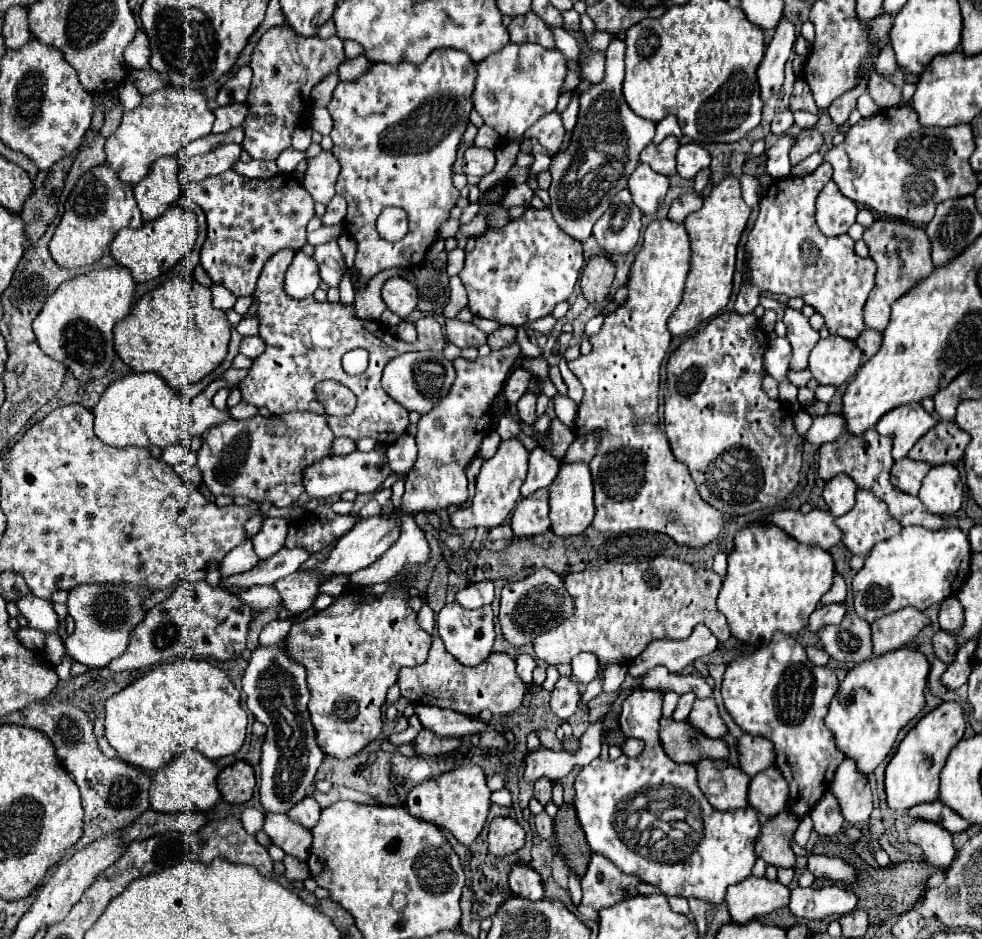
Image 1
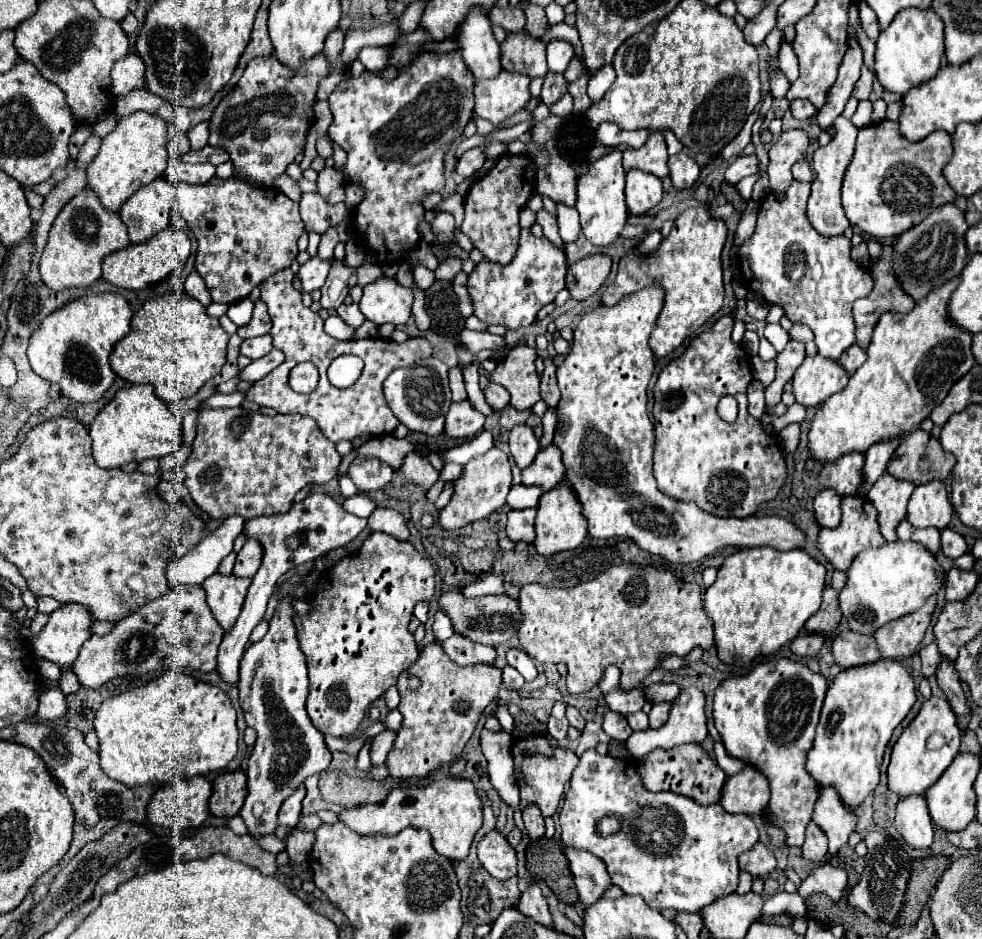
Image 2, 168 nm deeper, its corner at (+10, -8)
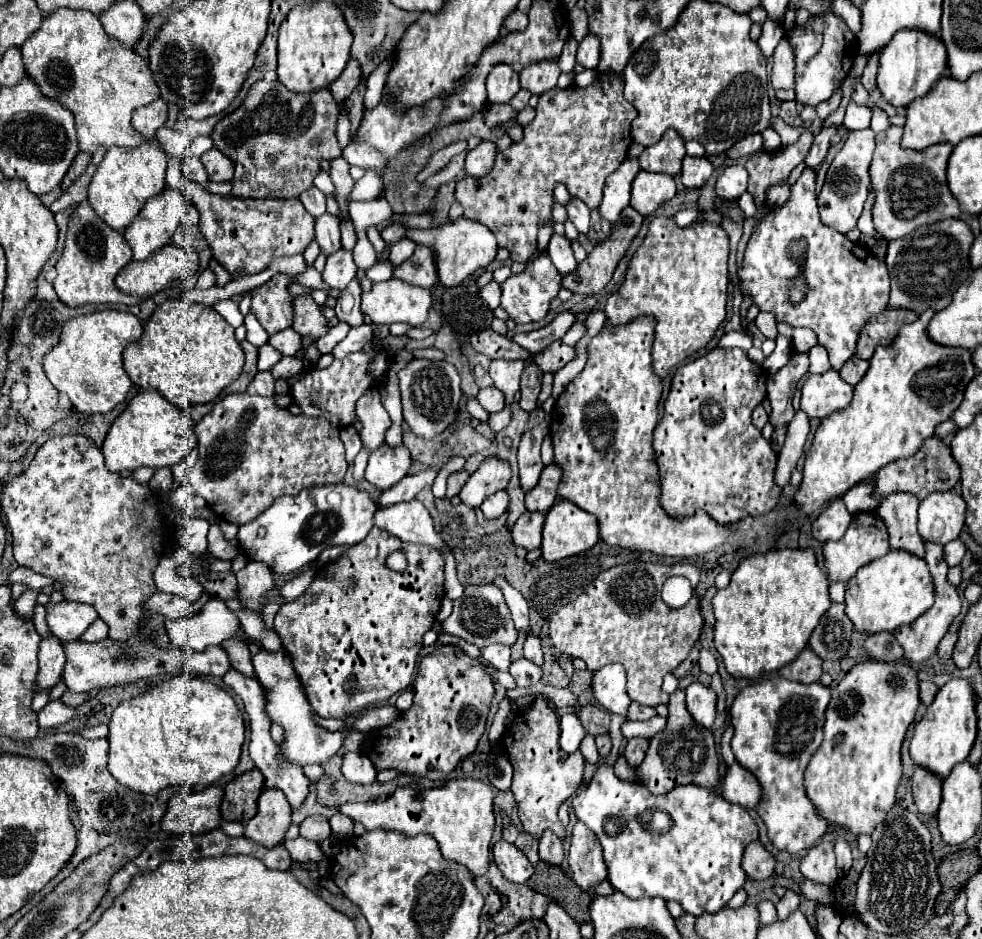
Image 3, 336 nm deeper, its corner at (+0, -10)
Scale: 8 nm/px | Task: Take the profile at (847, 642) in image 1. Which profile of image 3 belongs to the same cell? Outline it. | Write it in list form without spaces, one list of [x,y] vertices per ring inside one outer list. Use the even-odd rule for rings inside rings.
[[[892,633],[870,635],[864,647],[874,655],[876,661],[900,661],[904,657],[904,649],[898,645]]]

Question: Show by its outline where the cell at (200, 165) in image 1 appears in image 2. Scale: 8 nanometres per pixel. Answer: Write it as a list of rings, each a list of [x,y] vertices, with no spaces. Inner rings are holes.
[[[180,161],[178,165],[178,179],[186,181],[186,183],[206,183],[214,177],[214,165],[210,163],[184,163]]]

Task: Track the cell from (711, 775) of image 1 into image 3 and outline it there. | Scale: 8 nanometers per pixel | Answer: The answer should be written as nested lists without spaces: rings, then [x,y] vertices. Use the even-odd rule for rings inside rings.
[[[668,719],[664,731],[650,739],[646,759],[636,767],[640,783],[644,783],[652,793],[666,793],[676,785],[700,785],[716,789],[718,785],[718,755],[714,747],[712,731],[700,727],[694,719]]]

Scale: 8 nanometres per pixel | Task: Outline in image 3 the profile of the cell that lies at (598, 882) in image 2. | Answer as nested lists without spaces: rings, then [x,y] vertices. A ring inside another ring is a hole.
[[[578,821],[572,829],[568,865],[574,883],[586,891],[606,877],[602,847],[596,835],[592,835],[592,831],[582,821]]]

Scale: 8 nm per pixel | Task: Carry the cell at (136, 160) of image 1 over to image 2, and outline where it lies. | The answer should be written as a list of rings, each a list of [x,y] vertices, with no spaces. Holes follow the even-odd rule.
[[[138,111],[128,117],[120,117],[112,133],[102,139],[98,155],[88,165],[88,187],[98,193],[102,205],[110,211],[118,211],[120,205],[142,185],[162,177],[168,163],[168,123],[166,119]]]

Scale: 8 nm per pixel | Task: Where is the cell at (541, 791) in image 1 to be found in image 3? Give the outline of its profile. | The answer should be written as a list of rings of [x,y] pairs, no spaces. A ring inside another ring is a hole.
[[[546,831],[540,839],[540,861],[554,867],[564,865],[564,845],[556,835],[552,835],[552,831]]]

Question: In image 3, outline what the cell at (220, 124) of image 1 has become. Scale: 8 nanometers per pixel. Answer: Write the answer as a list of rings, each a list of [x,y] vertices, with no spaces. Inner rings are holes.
[[[196,137],[190,147],[188,147],[188,155],[200,157],[202,153],[206,153],[208,149],[212,149],[212,139],[210,137]]]

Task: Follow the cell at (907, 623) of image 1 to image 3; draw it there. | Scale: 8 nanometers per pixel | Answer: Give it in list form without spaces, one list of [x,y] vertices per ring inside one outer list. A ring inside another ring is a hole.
[[[926,543],[926,557],[924,561],[928,563],[928,569],[930,569],[930,575],[934,577],[934,589],[936,589],[936,595],[934,595],[934,605],[924,613],[920,615],[914,623],[908,623],[904,627],[898,627],[894,631],[894,637],[898,639],[898,643],[902,645],[904,649],[904,657],[908,661],[914,661],[914,663],[922,663],[926,659],[930,659],[936,649],[938,649],[938,643],[940,639],[946,635],[948,627],[952,625],[952,621],[956,619],[956,615],[960,613],[962,609],[962,599],[956,591],[956,587],[952,587],[948,581],[946,581],[946,573],[948,573],[948,565],[944,563],[942,559],[942,547],[936,547],[936,543]]]

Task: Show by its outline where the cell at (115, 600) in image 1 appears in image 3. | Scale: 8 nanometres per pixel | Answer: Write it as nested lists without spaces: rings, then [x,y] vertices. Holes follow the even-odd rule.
[[[58,637],[42,639],[40,651],[38,651],[38,661],[40,661],[40,669],[38,669],[38,675],[36,675],[34,693],[50,691],[60,681],[62,667],[64,667],[62,641]]]

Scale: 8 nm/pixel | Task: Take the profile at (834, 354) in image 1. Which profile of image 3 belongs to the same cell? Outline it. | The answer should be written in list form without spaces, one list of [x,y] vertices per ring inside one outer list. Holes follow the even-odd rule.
[[[830,369],[822,375],[810,375],[802,385],[800,409],[810,419],[824,419],[834,411],[848,407],[854,387],[848,385],[838,371]]]

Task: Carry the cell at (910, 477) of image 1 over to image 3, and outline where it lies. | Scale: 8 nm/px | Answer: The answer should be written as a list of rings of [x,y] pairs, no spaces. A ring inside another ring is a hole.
[[[908,493],[888,495],[888,499],[884,499],[882,505],[878,507],[878,515],[886,523],[886,529],[890,535],[890,547],[908,551],[922,559],[924,539],[920,539],[920,533],[916,529],[918,503],[920,501]]]

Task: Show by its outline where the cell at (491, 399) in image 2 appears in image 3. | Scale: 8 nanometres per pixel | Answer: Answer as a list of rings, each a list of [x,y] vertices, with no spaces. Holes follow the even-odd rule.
[[[486,387],[486,389],[480,389],[476,401],[488,411],[488,413],[496,413],[496,411],[502,411],[504,409],[504,393],[496,387]]]

